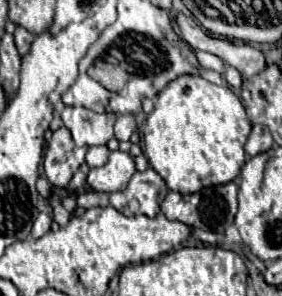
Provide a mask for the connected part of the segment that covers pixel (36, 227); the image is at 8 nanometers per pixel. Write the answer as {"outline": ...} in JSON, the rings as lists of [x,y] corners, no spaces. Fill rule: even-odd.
{"outline":[[[41,213],[39,217],[37,217],[37,221],[33,223],[33,237],[37,239],[37,237],[41,237],[43,233],[47,233],[49,229],[51,229],[51,223],[53,223],[53,219],[47,215],[47,213]]]}

